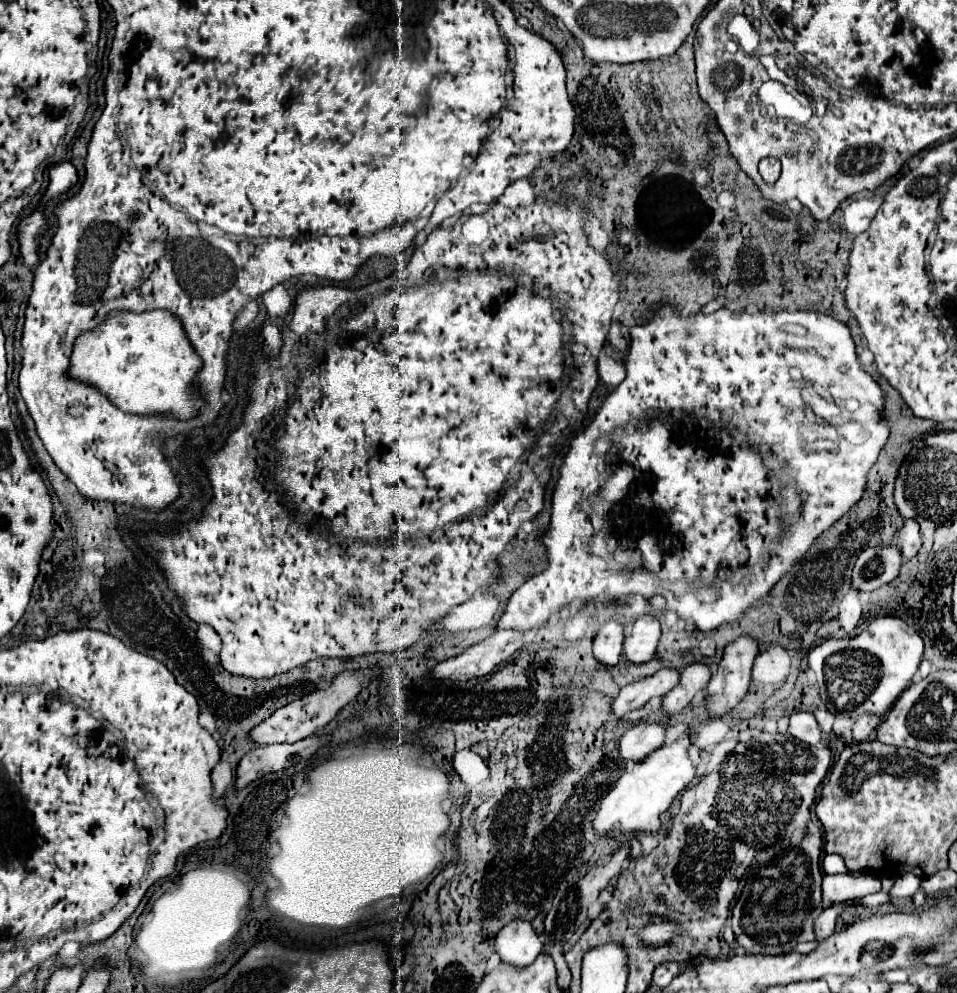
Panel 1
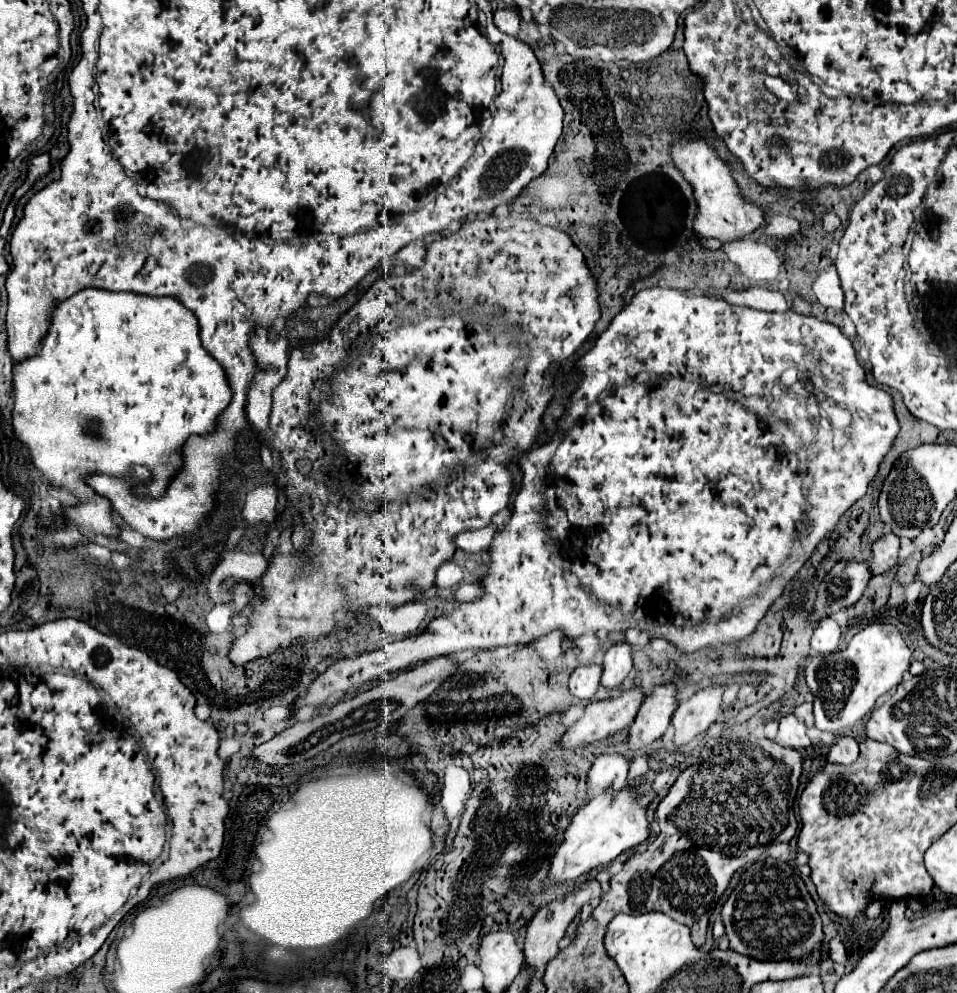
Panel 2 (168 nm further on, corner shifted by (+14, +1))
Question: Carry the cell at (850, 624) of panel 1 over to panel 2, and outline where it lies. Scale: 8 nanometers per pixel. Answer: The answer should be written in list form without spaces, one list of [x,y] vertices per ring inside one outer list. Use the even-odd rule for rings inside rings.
[[[828,617],[822,619],[814,629],[810,647],[812,651],[816,651],[816,655],[830,655],[838,649],[838,639],[840,639],[840,625]]]

